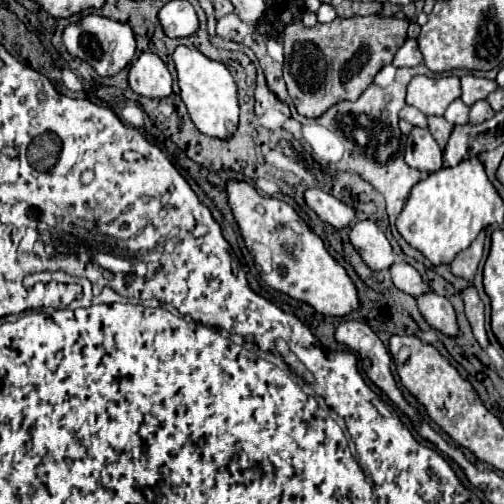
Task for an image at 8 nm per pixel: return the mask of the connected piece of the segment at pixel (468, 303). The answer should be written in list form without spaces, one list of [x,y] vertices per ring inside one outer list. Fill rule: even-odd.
[[[469,284],[463,292],[463,302],[465,302],[465,314],[469,318],[469,324],[471,324],[471,330],[477,338],[477,342],[485,348],[487,346],[487,332],[485,332],[485,318],[483,318],[483,302],[475,290],[473,284]]]

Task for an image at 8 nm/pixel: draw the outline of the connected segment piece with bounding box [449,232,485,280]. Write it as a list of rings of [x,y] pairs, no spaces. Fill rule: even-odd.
[[[481,232],[467,250],[461,250],[453,262],[449,264],[451,272],[455,276],[463,276],[467,280],[473,280],[475,272],[477,272],[477,266],[479,266],[479,260],[483,256],[483,242],[485,242],[485,232]]]

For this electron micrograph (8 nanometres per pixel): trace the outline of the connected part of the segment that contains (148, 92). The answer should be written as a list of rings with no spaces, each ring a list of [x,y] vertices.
[[[141,54],[129,68],[129,86],[147,98],[167,98],[173,94],[173,78],[157,54]]]

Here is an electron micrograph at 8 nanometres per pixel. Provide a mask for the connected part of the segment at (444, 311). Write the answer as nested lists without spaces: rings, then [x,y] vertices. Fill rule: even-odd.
[[[427,292],[425,296],[417,298],[417,306],[421,314],[425,316],[427,324],[447,336],[457,336],[459,334],[459,324],[455,310],[451,302],[445,296],[439,296],[435,292]]]

